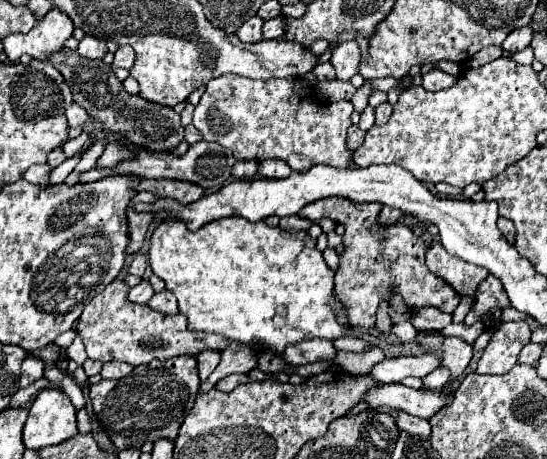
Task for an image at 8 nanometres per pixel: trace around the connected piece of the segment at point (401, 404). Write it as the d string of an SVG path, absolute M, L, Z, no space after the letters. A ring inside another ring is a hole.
M379 383L365 393L363 401L371 409L387 405L391 409L399 409L399 411L405 411L409 415L429 419L445 405L445 395L433 393L427 389L425 391L423 389L411 389L411 387L405 387L401 383L391 383L391 385Z

